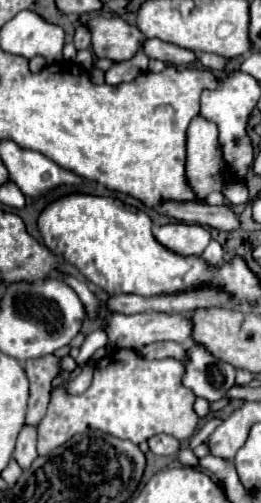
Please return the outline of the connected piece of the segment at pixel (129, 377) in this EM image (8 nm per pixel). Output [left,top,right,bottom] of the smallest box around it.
[37,349,199,455]

